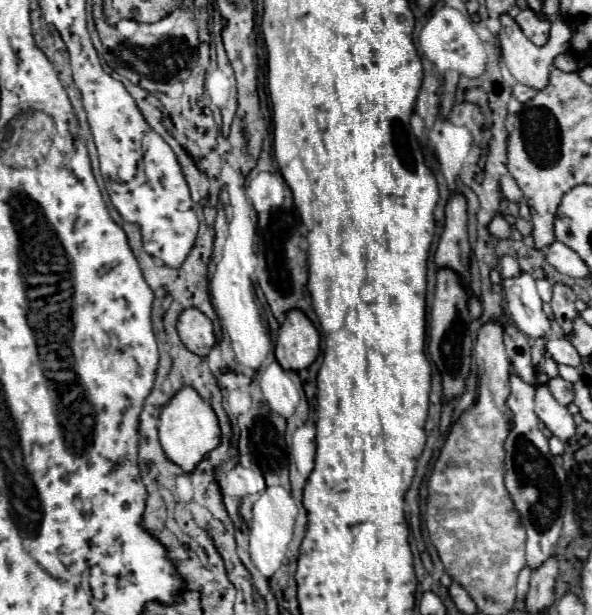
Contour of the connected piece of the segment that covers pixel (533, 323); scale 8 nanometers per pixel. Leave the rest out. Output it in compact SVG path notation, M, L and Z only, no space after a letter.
M530 273L504 279L502 289L508 303L508 313L514 325L528 337L538 339L550 333L550 319L542 311L542 299L536 291L536 279Z

